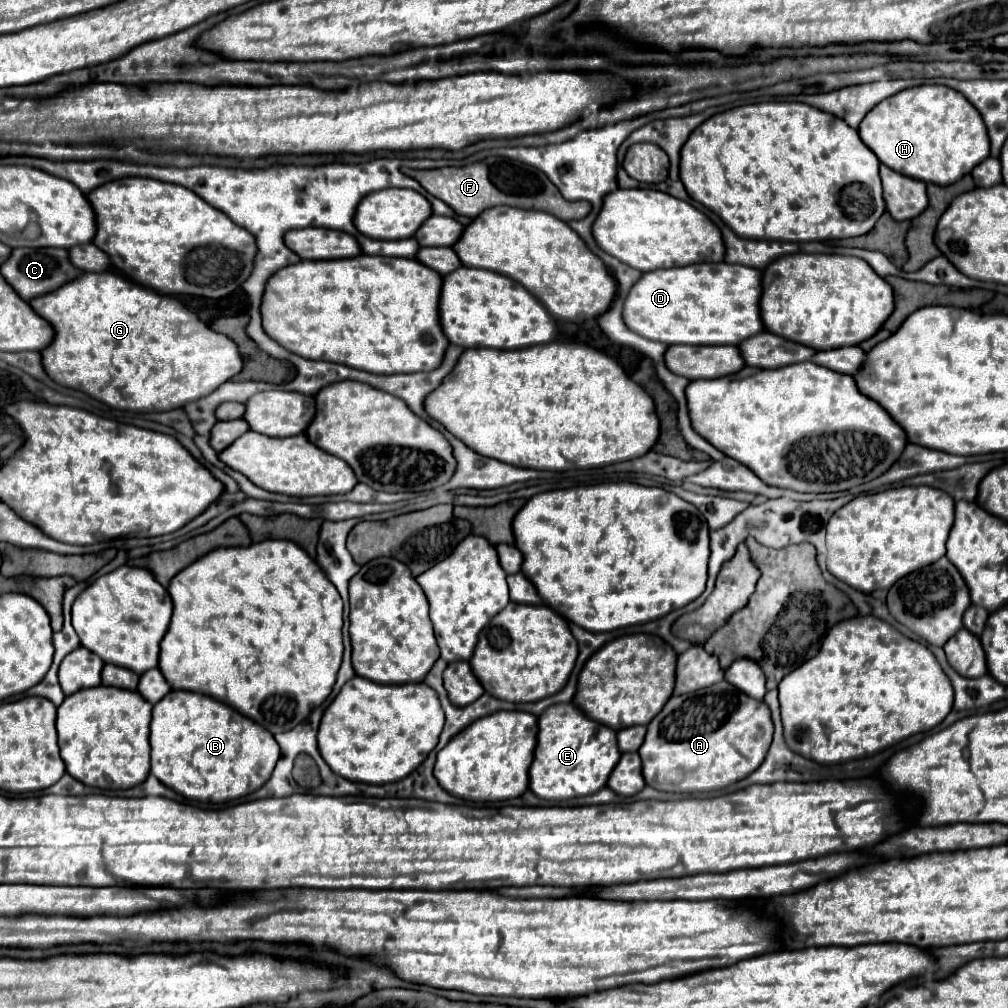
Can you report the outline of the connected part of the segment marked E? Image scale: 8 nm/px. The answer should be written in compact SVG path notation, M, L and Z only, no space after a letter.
M574 703L548 707L538 719L538 745L530 767L530 789L546 801L568 801L600 791L620 759L616 731L586 717Z

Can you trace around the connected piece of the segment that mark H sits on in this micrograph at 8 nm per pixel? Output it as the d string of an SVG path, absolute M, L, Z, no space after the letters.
M944 85L910 87L878 103L864 117L858 133L880 163L906 177L936 185L956 183L990 153L990 141L980 113L962 93Z

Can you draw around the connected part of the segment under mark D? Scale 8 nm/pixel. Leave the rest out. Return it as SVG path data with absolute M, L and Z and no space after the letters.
M724 261L654 269L642 273L630 289L622 319L630 331L666 345L738 345L746 337L764 331L758 307L760 277L758 269L726 265Z

